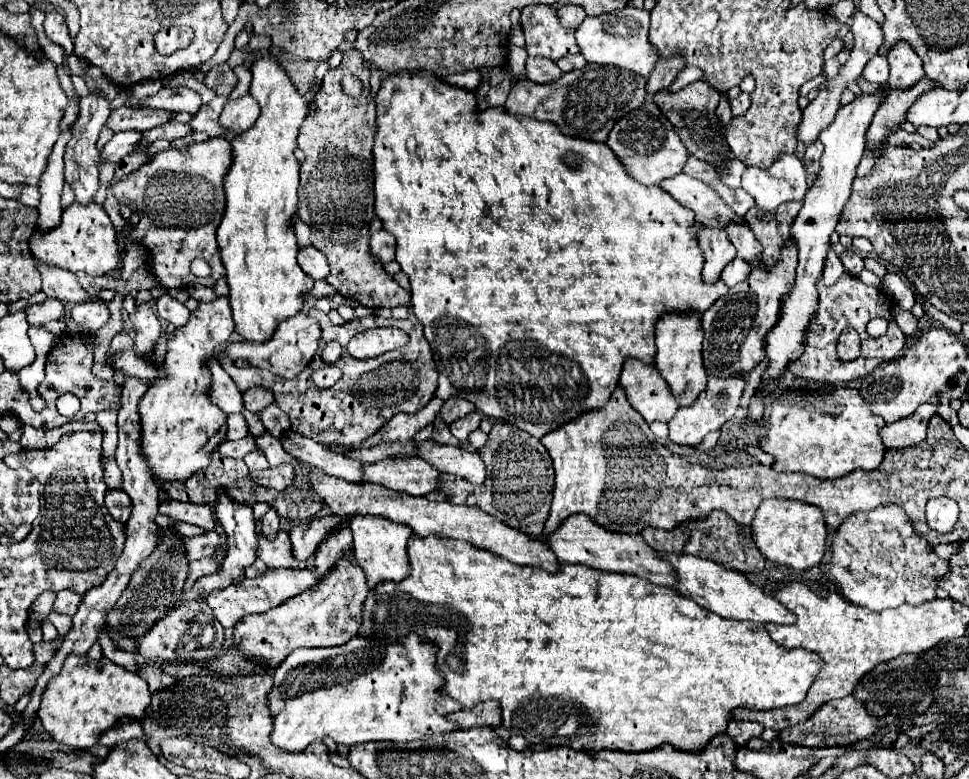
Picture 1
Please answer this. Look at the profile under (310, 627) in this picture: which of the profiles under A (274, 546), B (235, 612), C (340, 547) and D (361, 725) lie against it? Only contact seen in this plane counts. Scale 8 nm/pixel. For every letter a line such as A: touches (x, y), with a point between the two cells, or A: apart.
A: apart
B: touches (277, 605)
C: touches (334, 564)
D: touches (315, 647)

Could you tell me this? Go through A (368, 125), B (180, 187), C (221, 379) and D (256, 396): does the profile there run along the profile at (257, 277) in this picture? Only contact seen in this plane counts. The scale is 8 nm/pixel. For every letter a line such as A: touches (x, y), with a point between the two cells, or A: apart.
A: touches (297, 188)
B: touches (223, 211)
C: apart
D: apart

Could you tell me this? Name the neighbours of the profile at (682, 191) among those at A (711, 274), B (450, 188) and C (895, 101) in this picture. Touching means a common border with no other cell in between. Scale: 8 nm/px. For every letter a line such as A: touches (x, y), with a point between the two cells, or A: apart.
A: touches (711, 227)
B: touches (680, 203)
C: apart

